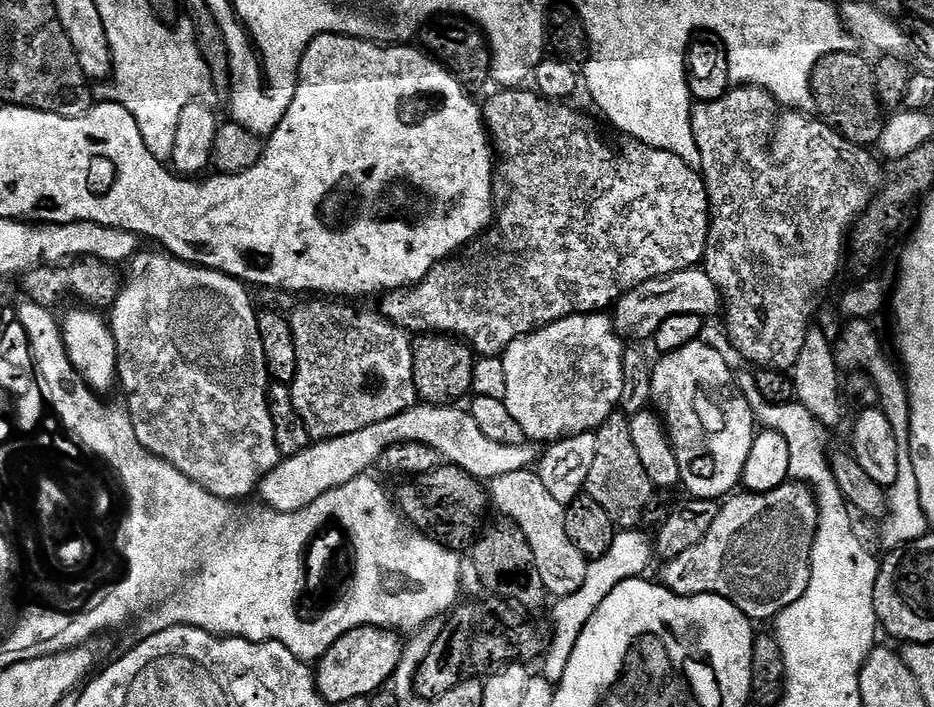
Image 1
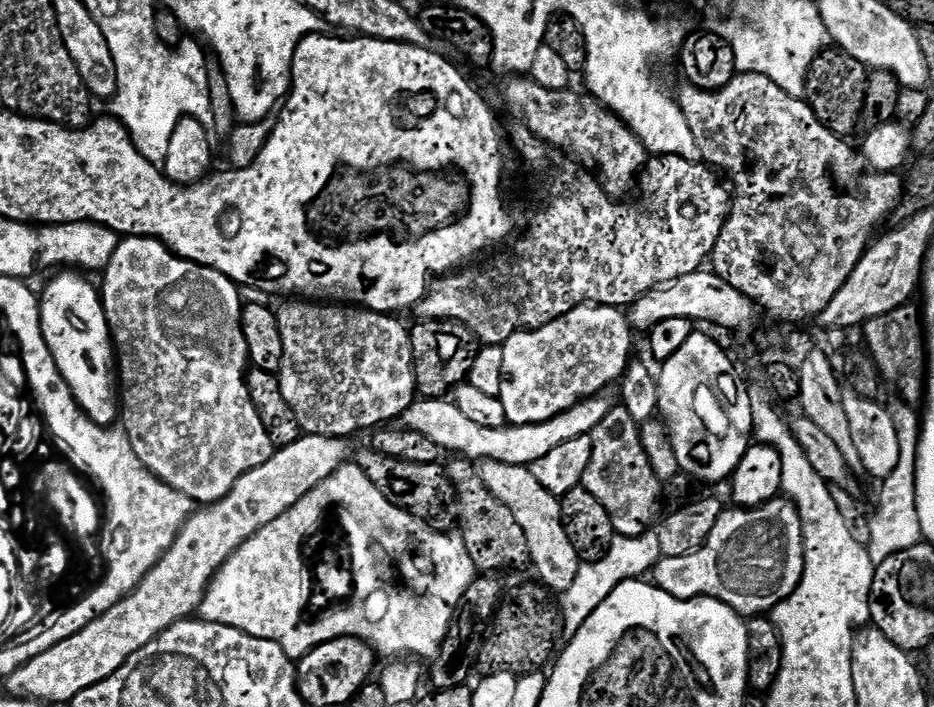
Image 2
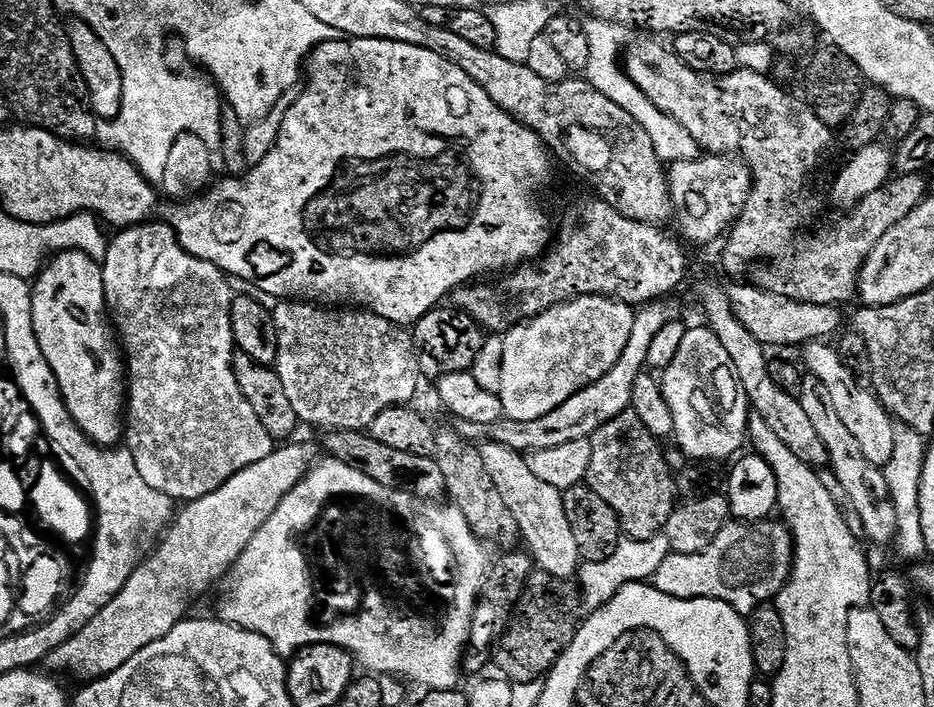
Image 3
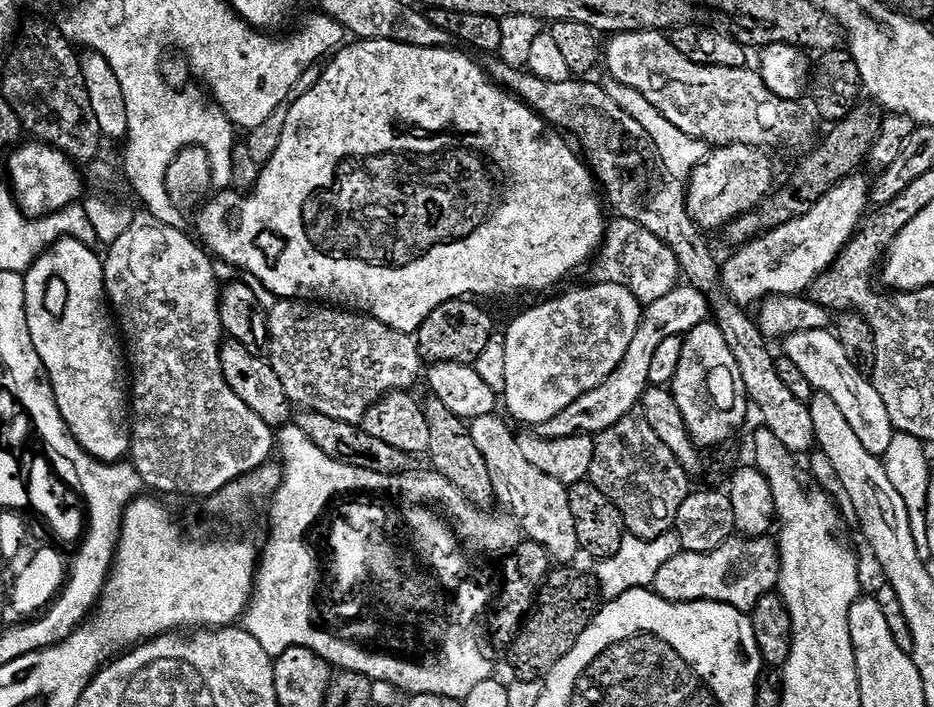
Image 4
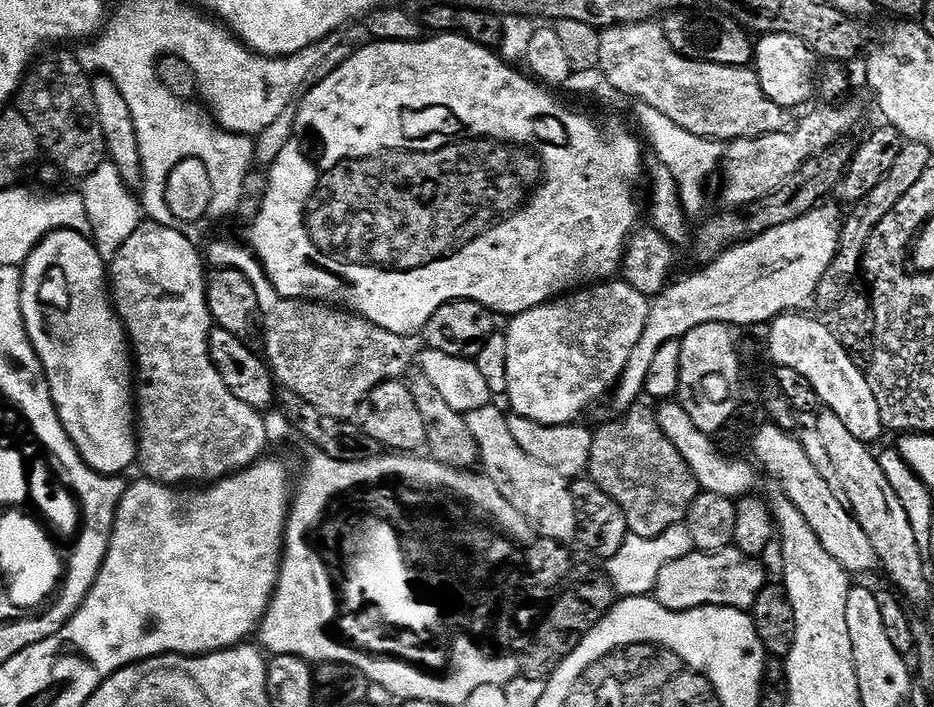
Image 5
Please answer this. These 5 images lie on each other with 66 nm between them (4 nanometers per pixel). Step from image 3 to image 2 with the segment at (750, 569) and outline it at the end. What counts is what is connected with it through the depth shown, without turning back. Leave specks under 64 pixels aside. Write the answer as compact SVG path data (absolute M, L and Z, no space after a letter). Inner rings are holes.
M787 498L768 500L756 508L729 507L718 518L718 526L710 530L710 538L700 549L682 558L663 557L654 569L654 583L656 587L666 590L666 594L674 594L674 598L679 600L720 600L745 618L771 613L798 590L803 577L804 519L795 504Z

